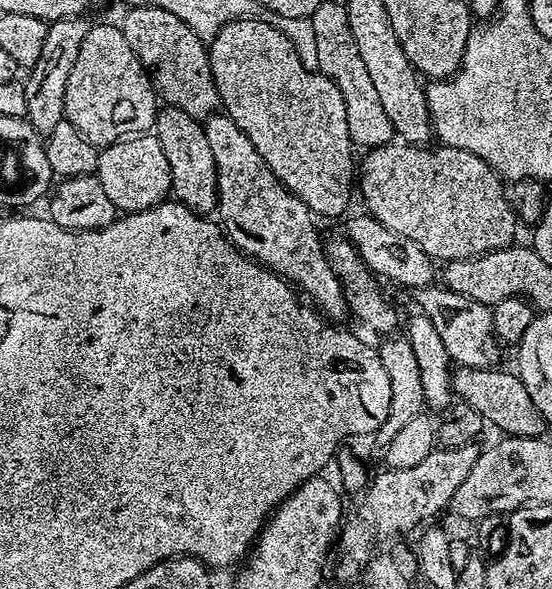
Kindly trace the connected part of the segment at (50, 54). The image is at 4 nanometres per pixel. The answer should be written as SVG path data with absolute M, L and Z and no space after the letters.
M71 18L69 20L55 20L50 24L47 36L44 37L44 47L40 58L36 58L34 65L29 68L28 78L25 77L28 110L25 119L32 126L32 130L45 138L60 126L66 115L64 106L64 90L68 86L68 74L72 74L72 66L76 62L76 54L80 54L80 42L88 38L91 21L86 18Z

